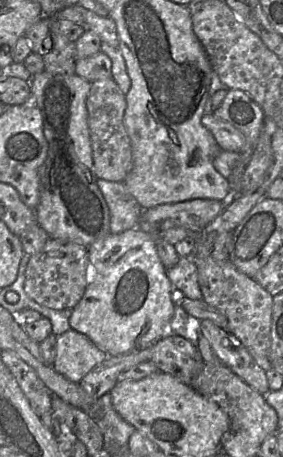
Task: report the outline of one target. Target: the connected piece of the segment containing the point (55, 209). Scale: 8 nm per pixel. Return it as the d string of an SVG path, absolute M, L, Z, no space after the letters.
M42 71L31 77L33 102L43 118L43 133L48 143L47 157L39 169L39 203L35 208L36 221L51 239L69 241L88 248L110 233L110 213L97 186L93 169L92 149L88 127L86 100L91 83L79 75Z

